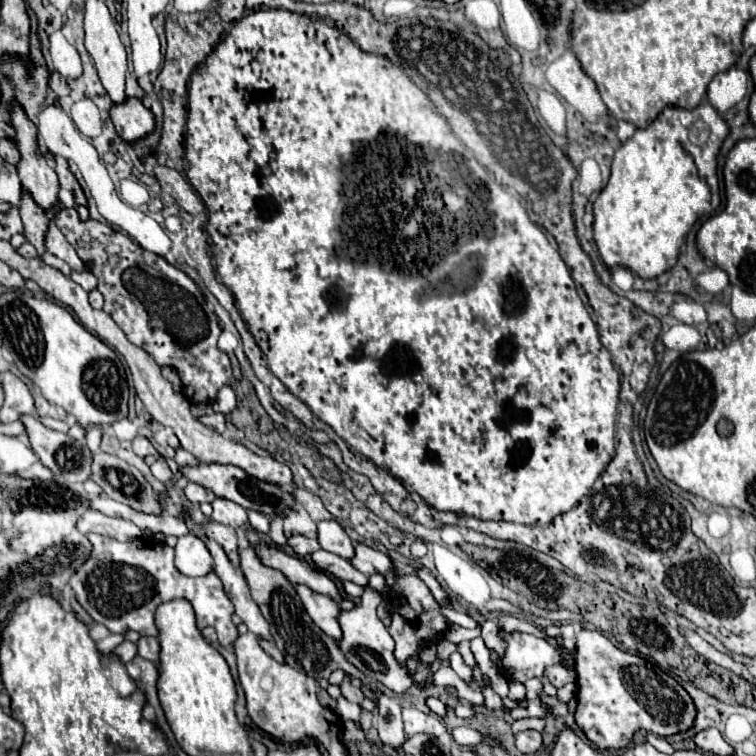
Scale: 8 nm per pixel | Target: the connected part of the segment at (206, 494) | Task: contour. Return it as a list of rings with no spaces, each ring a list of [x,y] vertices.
[[[190,483],[190,485],[184,489],[184,493],[186,493],[188,501],[194,503],[194,505],[200,505],[200,503],[212,503],[212,501],[216,499],[216,495],[214,495],[212,491],[206,491],[204,487],[200,487],[200,485],[196,485],[196,483]]]

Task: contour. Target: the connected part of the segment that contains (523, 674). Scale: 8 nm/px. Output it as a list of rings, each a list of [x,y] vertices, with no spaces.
[[[502,633],[506,639],[508,649],[504,655],[506,667],[512,669],[512,675],[516,681],[524,683],[534,675],[542,675],[542,671],[550,665],[560,663],[558,651],[540,637],[528,635],[528,633]]]

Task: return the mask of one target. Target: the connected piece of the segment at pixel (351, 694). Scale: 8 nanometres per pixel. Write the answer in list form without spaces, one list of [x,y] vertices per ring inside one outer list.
[[[346,675],[346,679],[344,679],[344,683],[340,685],[340,689],[342,689],[342,695],[344,695],[348,701],[358,703],[358,705],[364,701],[364,693],[362,693],[362,689],[350,685],[350,675]]]

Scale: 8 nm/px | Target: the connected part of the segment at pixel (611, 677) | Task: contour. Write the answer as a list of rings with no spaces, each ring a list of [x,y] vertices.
[[[582,629],[576,647],[576,725],[600,749],[624,749],[638,729],[670,737],[694,727],[696,705],[686,689],[656,663],[620,651],[600,631]]]

